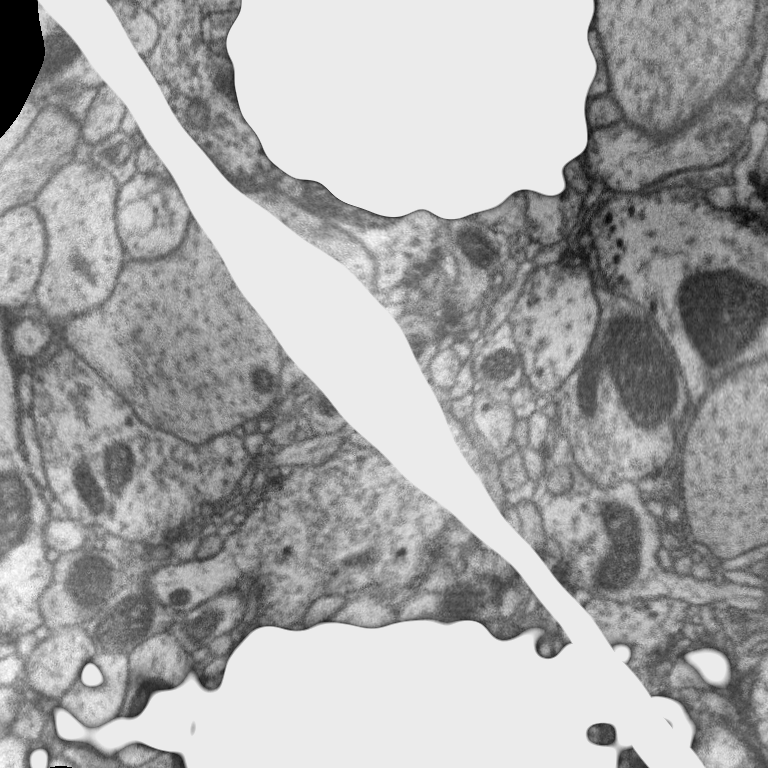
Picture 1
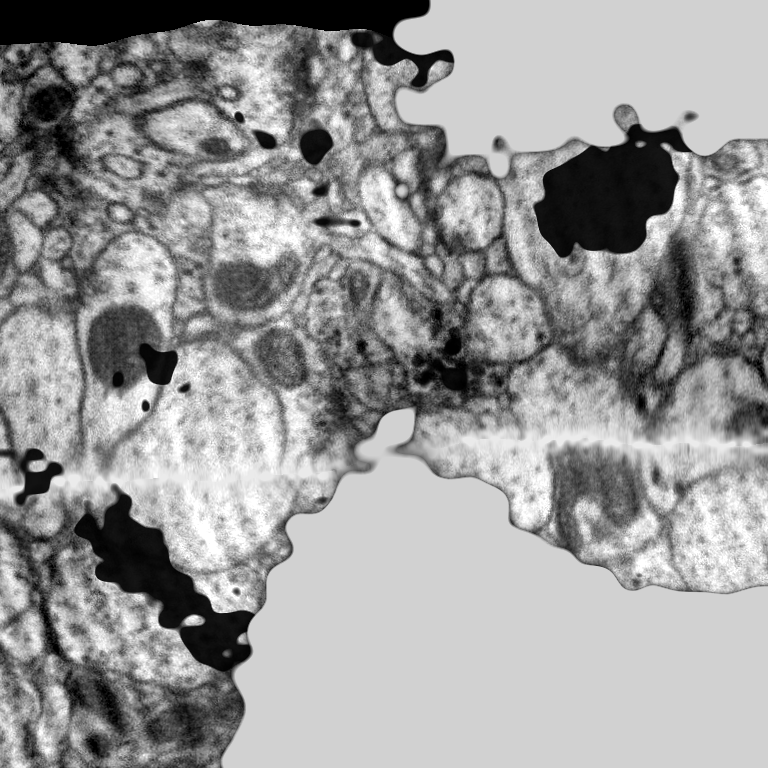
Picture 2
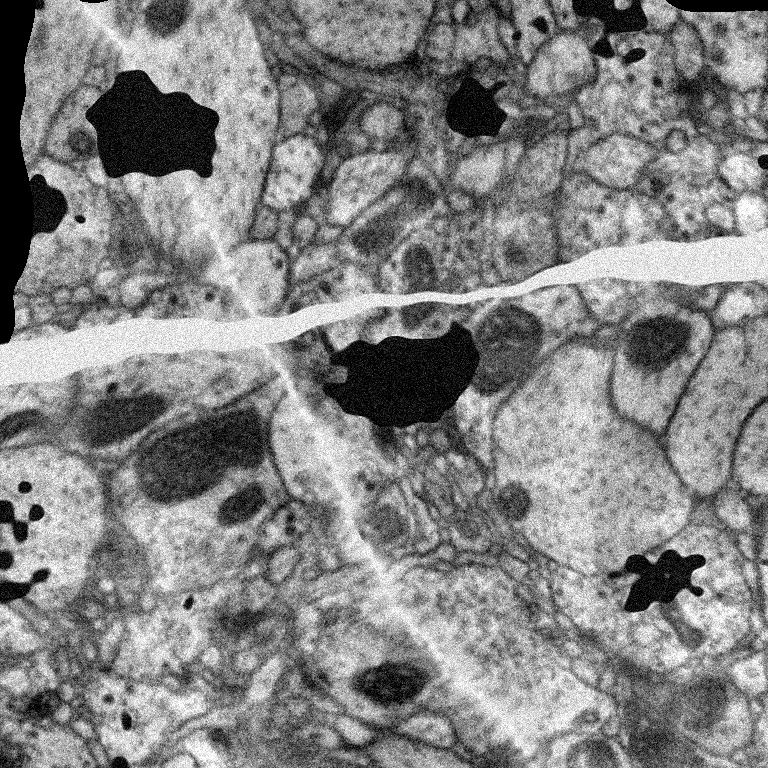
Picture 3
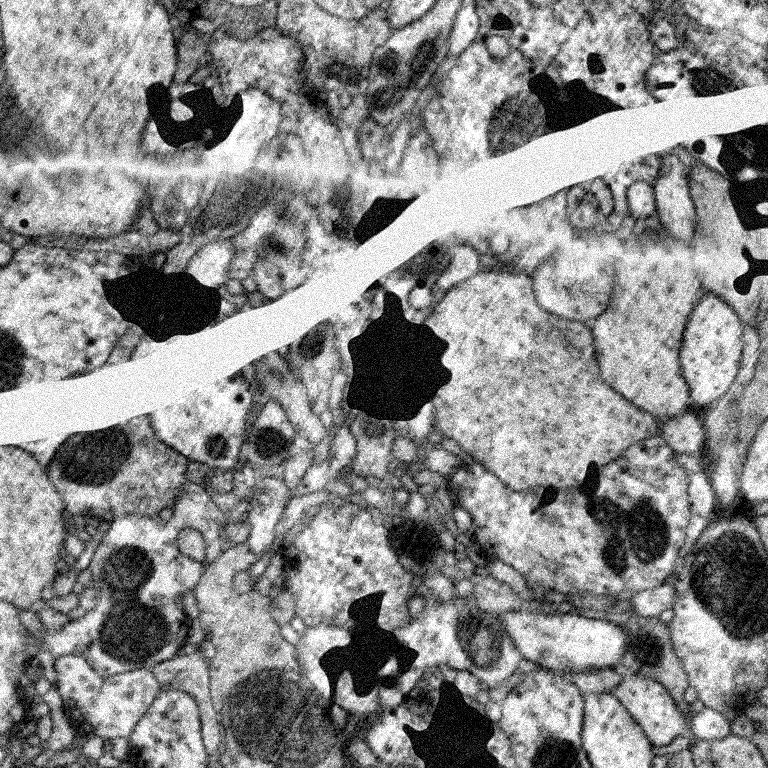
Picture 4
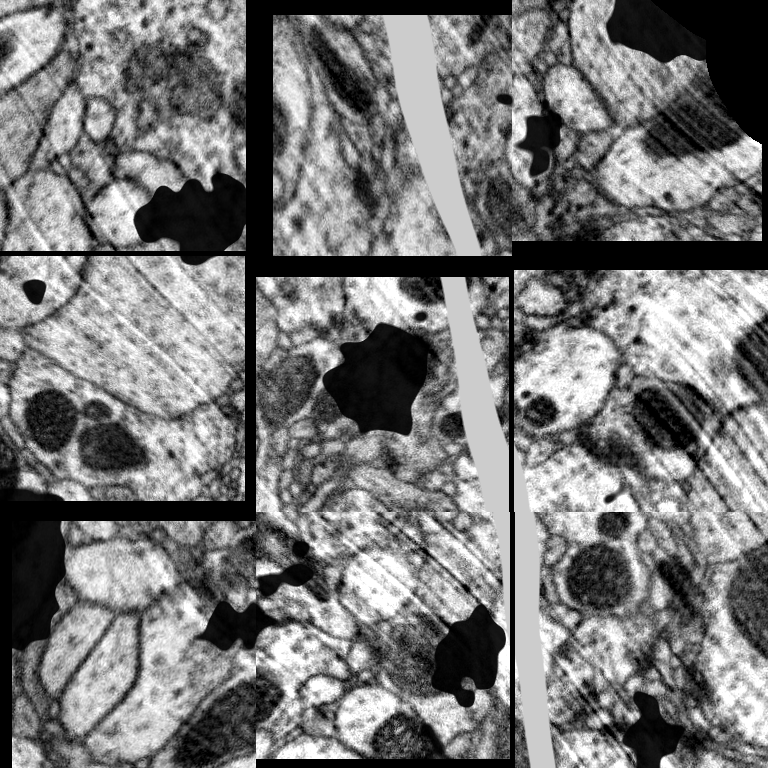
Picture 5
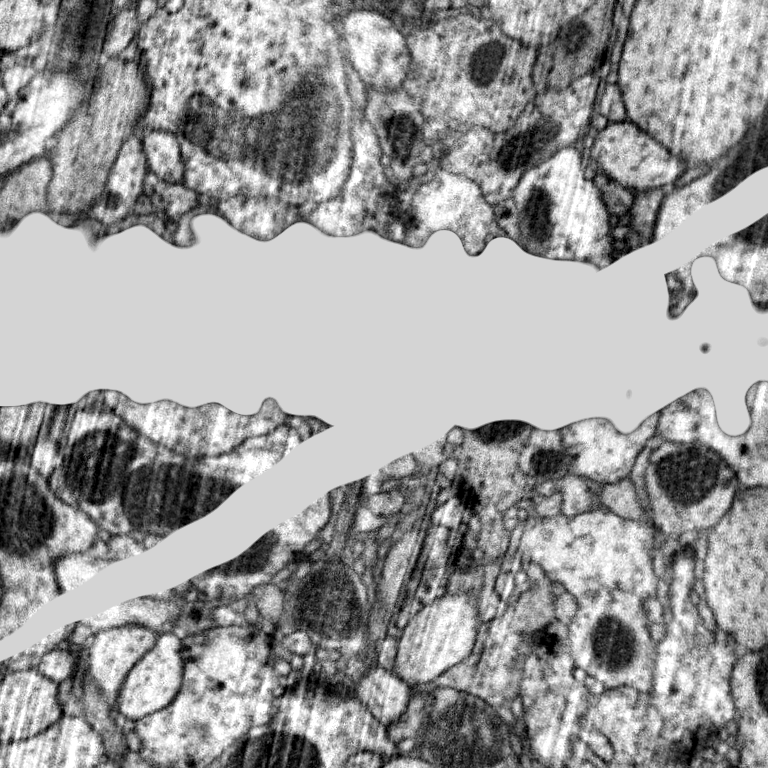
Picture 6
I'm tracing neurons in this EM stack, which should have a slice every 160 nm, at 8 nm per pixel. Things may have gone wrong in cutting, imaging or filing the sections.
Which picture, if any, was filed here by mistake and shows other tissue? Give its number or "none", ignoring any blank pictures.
none

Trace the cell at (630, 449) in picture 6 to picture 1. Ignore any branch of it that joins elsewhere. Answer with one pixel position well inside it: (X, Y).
(558, 319)

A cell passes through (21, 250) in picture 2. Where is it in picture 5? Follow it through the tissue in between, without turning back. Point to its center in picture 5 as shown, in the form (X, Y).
(62, 136)

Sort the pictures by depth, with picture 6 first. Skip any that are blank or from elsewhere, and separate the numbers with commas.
6, 5, 4, 1, 3, 2

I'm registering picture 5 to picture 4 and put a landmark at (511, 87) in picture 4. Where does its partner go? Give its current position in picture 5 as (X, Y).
(210, 42)

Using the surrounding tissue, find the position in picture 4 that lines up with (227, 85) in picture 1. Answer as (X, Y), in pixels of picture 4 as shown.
(526, 118)

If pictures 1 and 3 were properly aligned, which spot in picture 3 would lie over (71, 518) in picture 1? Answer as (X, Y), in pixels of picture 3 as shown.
(729, 654)

